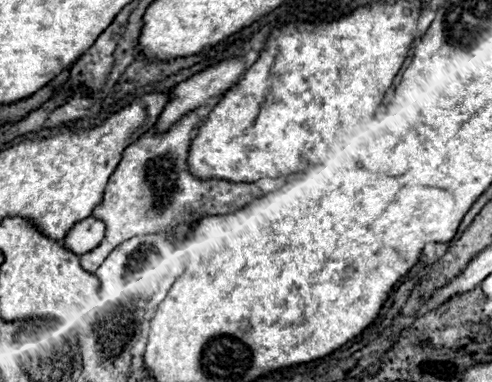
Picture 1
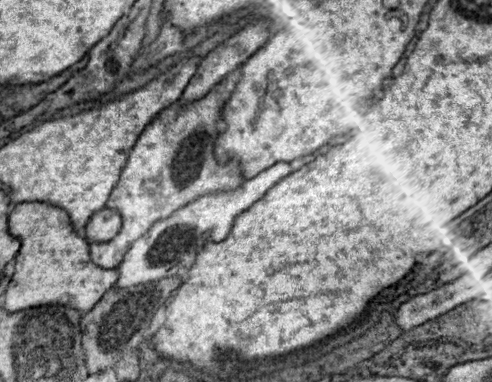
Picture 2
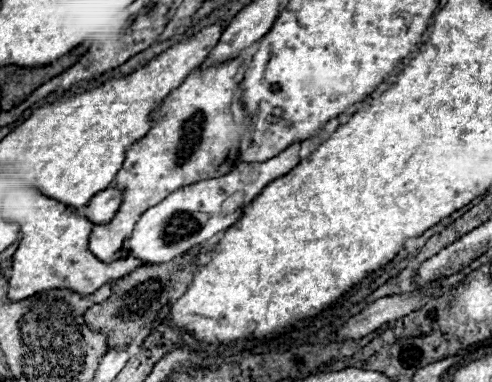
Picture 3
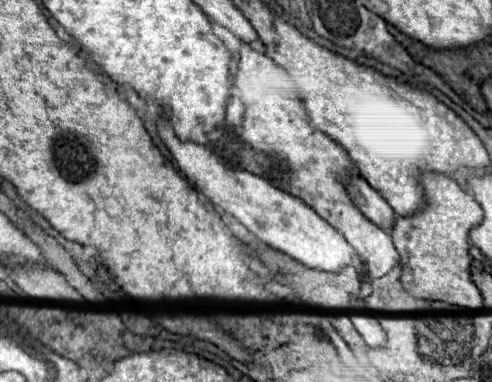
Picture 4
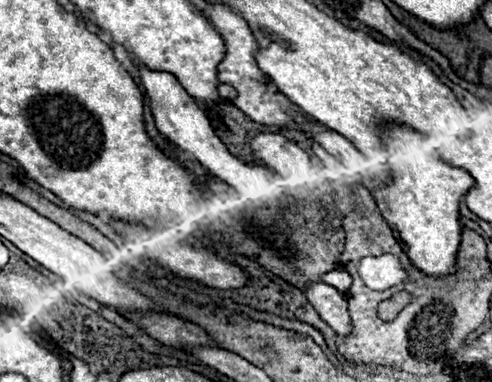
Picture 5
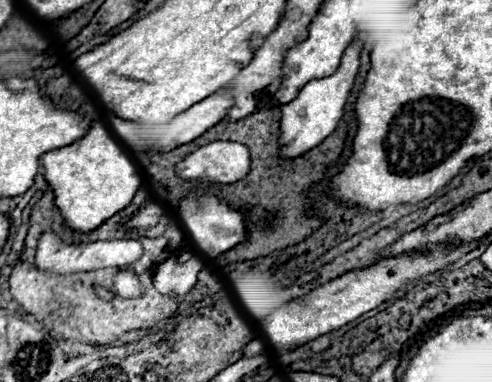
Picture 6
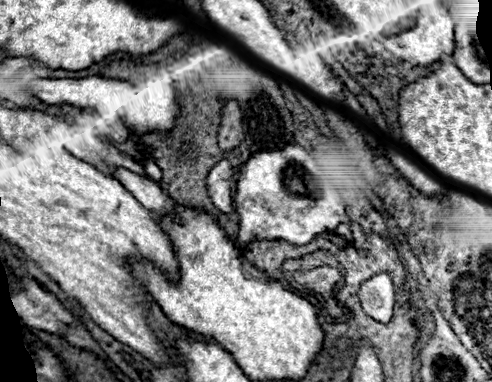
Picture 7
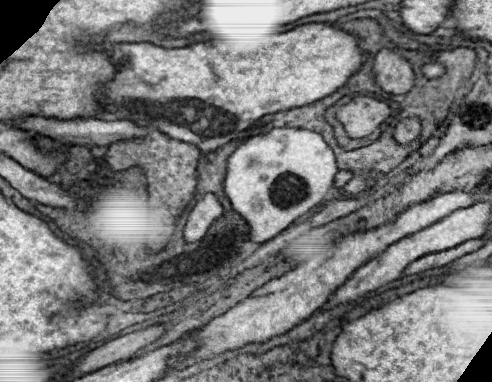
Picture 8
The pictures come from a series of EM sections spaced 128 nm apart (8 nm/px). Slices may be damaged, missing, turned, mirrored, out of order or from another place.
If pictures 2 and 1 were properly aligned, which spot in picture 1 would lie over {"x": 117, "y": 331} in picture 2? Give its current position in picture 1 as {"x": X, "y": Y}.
{"x": 121, "y": 319}

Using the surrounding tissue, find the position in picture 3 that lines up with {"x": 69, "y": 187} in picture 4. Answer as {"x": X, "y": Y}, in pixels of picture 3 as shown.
{"x": 429, "y": 172}

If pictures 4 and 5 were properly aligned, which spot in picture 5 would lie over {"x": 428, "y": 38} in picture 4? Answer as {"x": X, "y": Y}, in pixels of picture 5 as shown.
{"x": 437, "y": 34}

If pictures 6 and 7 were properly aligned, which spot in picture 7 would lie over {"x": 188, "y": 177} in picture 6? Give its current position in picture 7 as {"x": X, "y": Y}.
{"x": 242, "y": 220}

